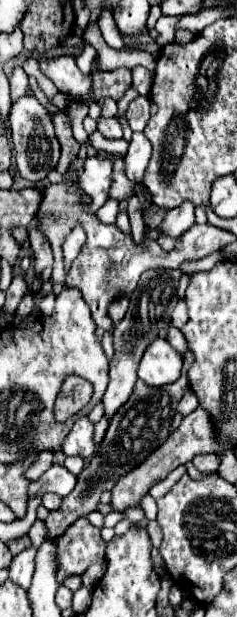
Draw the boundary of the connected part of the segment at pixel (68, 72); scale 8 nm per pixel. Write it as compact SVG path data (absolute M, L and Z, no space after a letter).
M59 56L47 64L41 64L41 72L47 74L59 92L65 92L73 98L89 98L91 76L85 76L73 56Z

